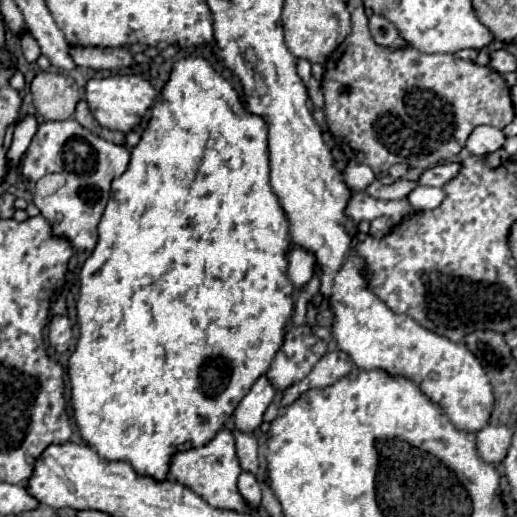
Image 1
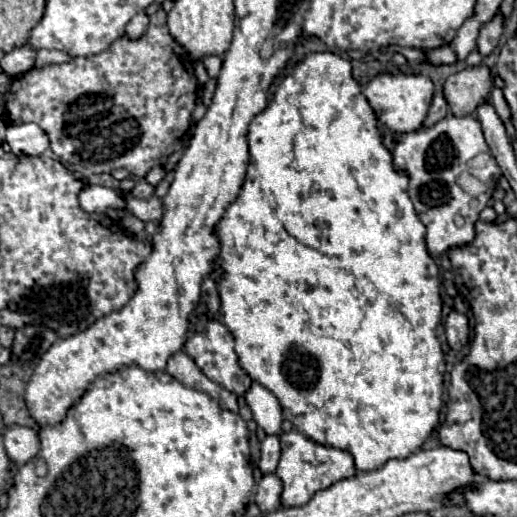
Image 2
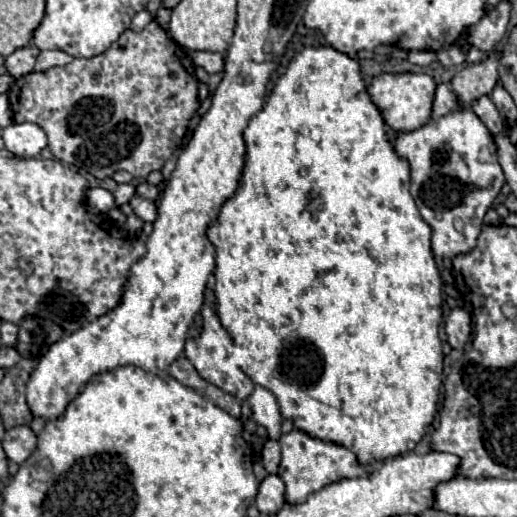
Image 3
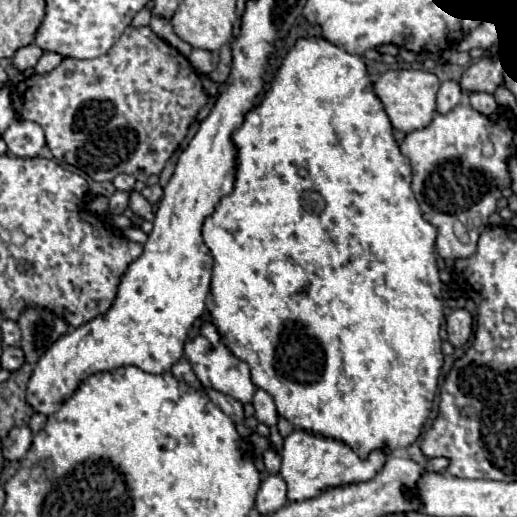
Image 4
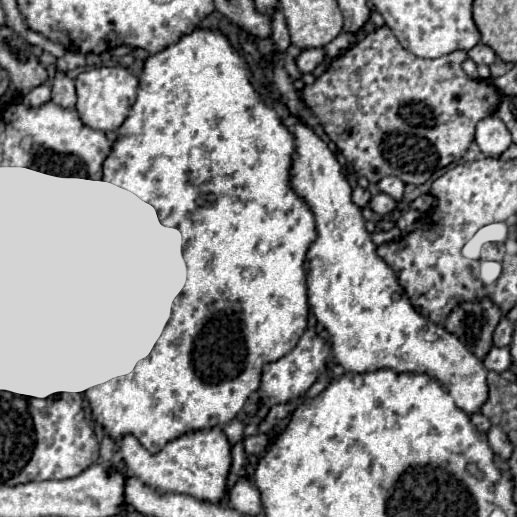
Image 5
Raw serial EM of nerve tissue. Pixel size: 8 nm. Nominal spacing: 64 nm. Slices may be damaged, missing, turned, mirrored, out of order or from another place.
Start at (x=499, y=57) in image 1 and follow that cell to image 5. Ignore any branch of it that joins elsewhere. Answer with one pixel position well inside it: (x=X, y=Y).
(x=479, y=55)

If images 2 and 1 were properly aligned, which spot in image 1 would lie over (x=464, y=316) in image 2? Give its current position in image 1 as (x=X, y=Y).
(x=52, y=316)

